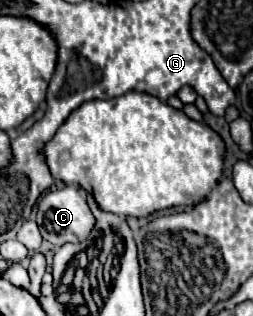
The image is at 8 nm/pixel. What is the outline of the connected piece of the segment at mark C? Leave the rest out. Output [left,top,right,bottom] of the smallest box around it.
[36,186,96,246]

